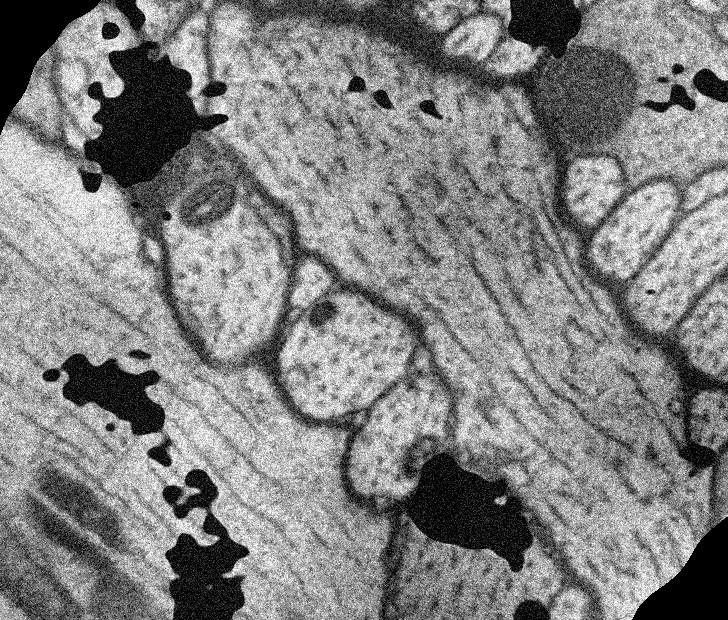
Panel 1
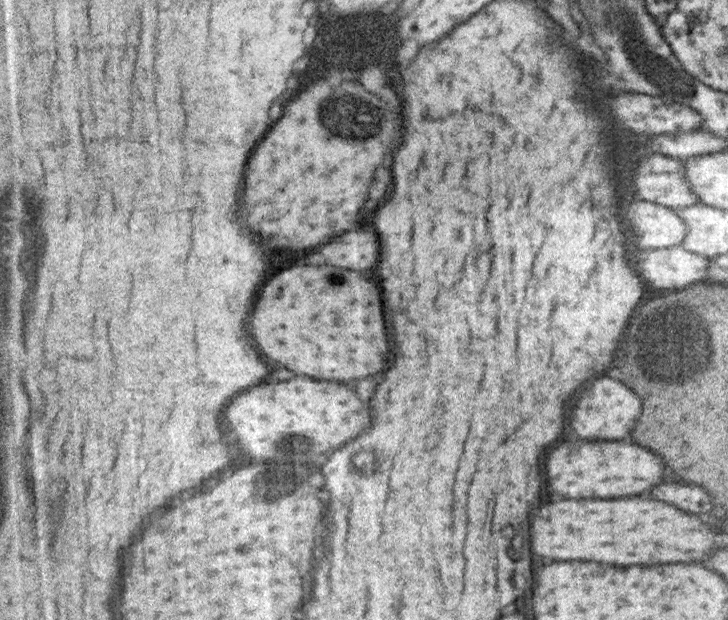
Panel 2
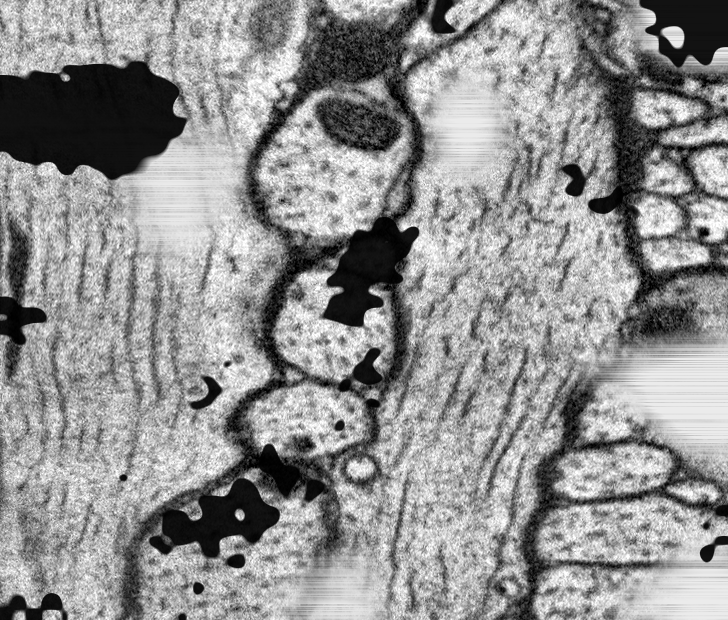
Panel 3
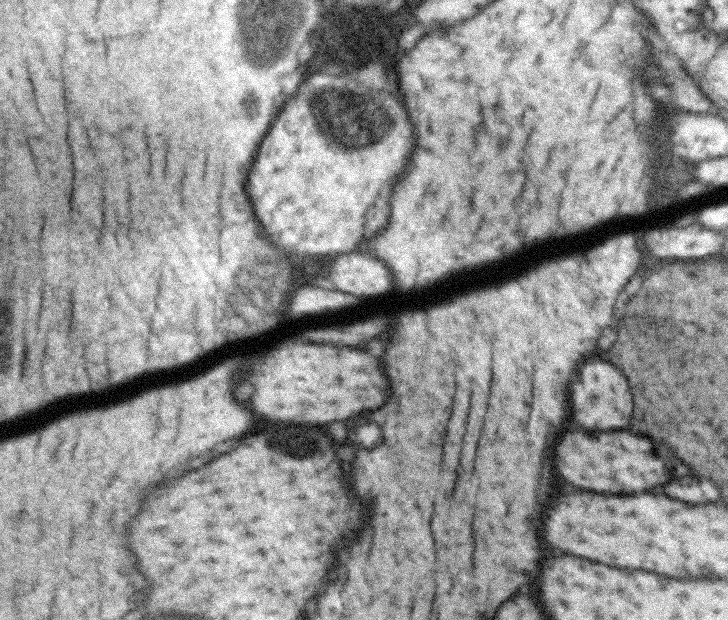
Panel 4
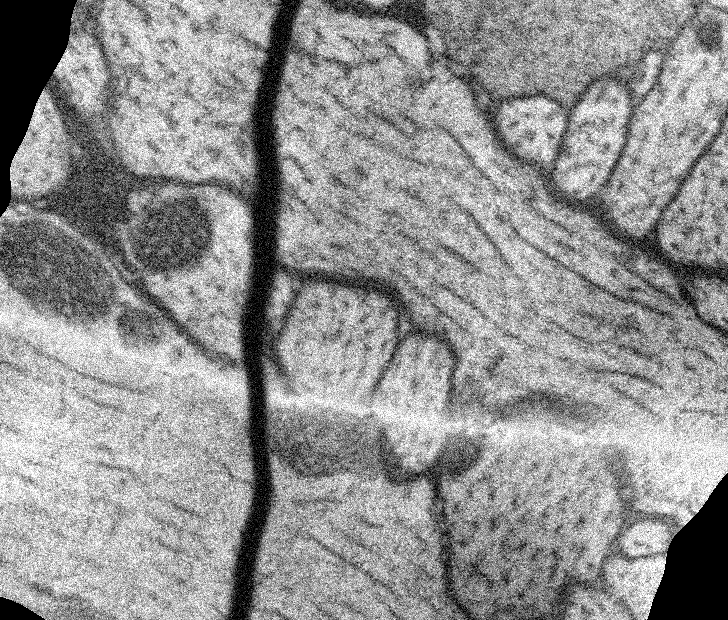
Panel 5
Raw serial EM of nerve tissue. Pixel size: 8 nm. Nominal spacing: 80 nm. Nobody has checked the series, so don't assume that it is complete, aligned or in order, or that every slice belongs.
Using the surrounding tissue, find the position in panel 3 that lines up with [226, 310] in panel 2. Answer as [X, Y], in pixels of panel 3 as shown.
[233, 311]

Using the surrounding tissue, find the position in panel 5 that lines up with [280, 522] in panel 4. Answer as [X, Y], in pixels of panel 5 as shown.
[527, 496]

